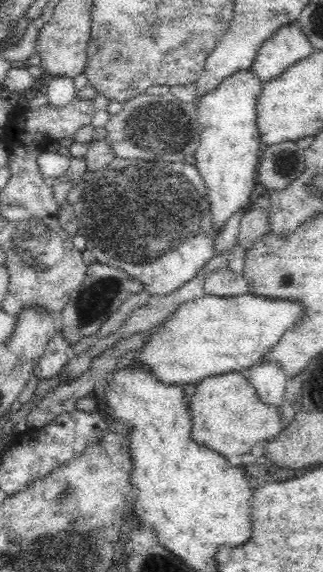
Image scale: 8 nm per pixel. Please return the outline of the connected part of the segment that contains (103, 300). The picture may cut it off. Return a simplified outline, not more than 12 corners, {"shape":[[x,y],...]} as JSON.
{"shape":[[97,259],[61,312],[72,347],[143,284]]}

